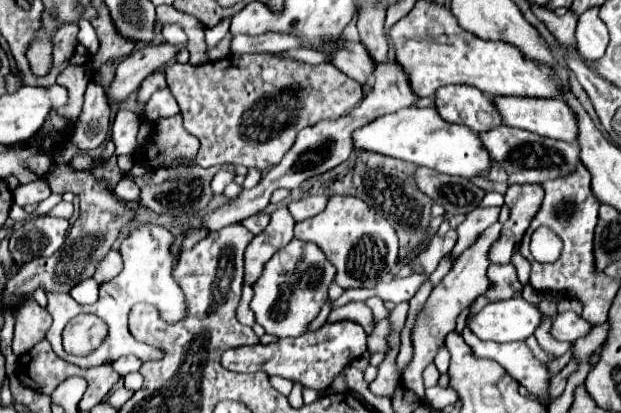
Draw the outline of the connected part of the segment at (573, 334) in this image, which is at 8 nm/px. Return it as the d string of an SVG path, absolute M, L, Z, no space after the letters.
M574 311L560 313L552 323L552 335L560 341L574 343L578 337L584 337L594 325L590 321L584 321L584 317L576 315Z

